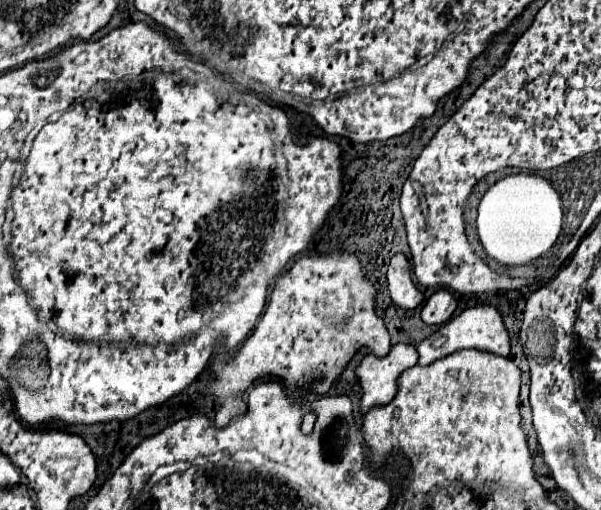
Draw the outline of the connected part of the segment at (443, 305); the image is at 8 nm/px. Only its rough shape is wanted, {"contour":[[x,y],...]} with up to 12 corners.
{"contour":[[437,290],[421,310],[425,324],[445,324],[457,308],[449,290]]}

